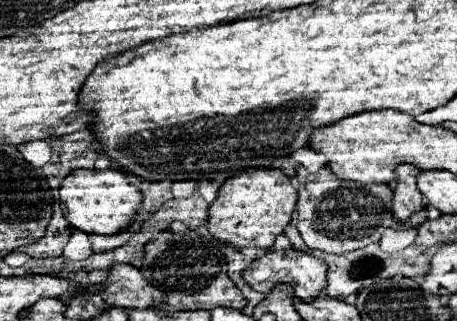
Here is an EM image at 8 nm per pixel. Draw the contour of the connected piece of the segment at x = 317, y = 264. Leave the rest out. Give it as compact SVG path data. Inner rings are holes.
M286 249L286 251L270 251L268 255L256 259L252 263L252 267L244 273L244 279L248 281L248 285L260 293L270 293L278 283L288 283L294 287L296 297L302 301L312 301L320 295L326 295L326 263L322 259L316 259L308 253L296 251L296 249ZM258 265L266 271L266 275L258 275Z

